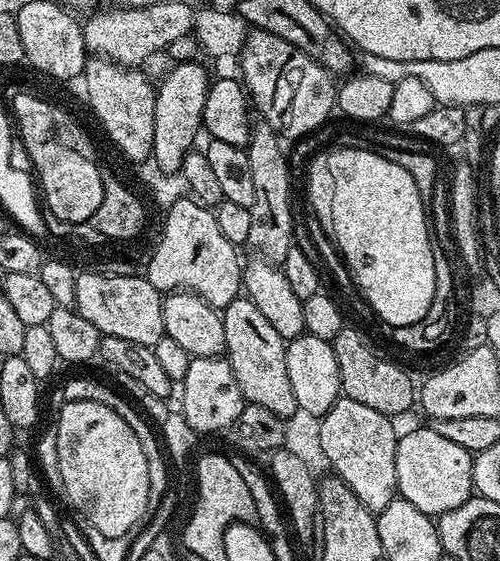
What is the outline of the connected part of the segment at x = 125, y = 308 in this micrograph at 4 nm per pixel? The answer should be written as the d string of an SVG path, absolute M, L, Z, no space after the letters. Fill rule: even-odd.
M90 272L80 273L77 277L77 296L75 297L75 309L78 314L85 316L93 328L97 328L100 335L117 336L121 340L129 340L133 344L141 344L154 348L157 340L165 337L163 333L163 307L164 295L145 276L135 274L92 274Z

